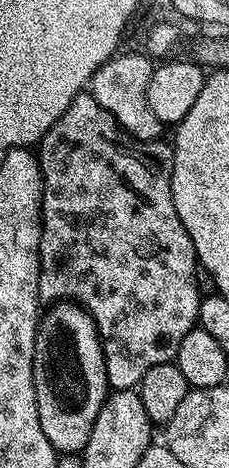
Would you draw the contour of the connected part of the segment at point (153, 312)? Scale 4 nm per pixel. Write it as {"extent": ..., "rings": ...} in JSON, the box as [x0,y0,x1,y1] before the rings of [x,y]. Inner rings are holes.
{"extent":[36,93,202,391],"rings":[[[83,93],[74,98],[72,105],[68,105],[68,109],[64,109],[56,125],[48,129],[48,133],[36,147],[38,164],[42,166],[42,236],[38,250],[40,268],[38,298],[45,302],[47,299],[47,304],[50,305],[59,301],[76,303],[90,314],[98,330],[98,338],[102,340],[106,381],[115,391],[137,388],[138,382],[144,377],[144,373],[148,373],[148,369],[152,369],[152,365],[177,360],[180,341],[184,341],[184,337],[188,337],[190,330],[197,324],[198,310],[202,300],[200,290],[198,291],[198,275],[200,276],[198,255],[188,237],[188,229],[184,229],[176,213],[176,205],[172,201],[169,174],[158,168],[157,161],[148,152],[141,151],[138,147],[129,147],[125,141],[127,142],[124,132],[112,117],[112,113],[108,113],[108,109],[101,107],[89,93]]]}

